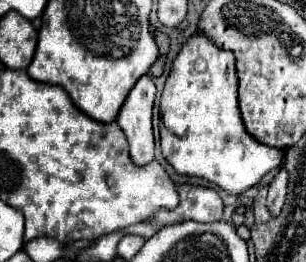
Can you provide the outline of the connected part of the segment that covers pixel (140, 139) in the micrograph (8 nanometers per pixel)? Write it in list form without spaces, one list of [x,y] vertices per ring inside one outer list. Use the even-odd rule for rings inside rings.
[[[143,75],[141,81],[135,83],[129,97],[125,99],[117,125],[125,133],[129,141],[131,159],[135,165],[149,165],[153,157],[153,127],[151,127],[151,111],[155,99],[155,83],[149,75]]]

